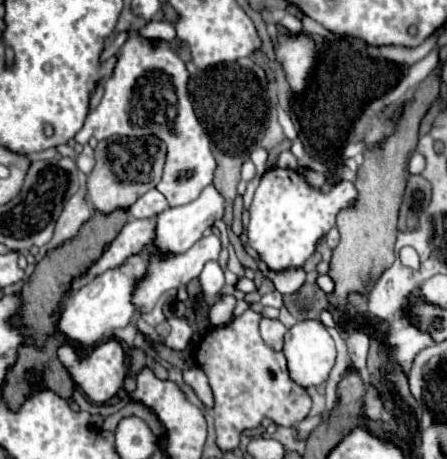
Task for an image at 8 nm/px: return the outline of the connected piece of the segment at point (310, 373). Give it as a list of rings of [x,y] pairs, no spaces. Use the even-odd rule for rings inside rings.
[[[305,320],[305,322],[297,322],[287,332],[283,354],[287,358],[289,376],[293,378],[293,382],[299,384],[301,388],[309,390],[309,388],[321,386],[327,380],[327,376],[335,364],[335,342],[319,320]]]

